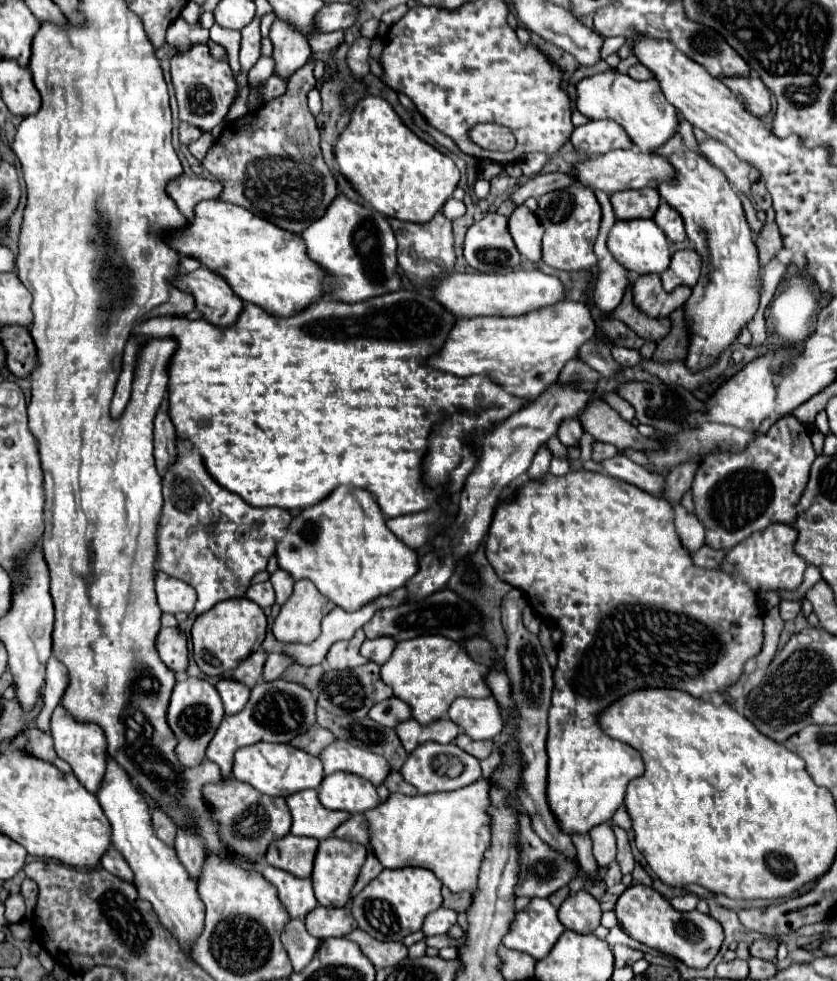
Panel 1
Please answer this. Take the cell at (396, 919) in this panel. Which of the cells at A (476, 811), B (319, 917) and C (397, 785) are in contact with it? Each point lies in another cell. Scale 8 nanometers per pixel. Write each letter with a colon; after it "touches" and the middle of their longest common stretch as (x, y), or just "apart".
A: touches (418, 867)
B: touches (352, 915)
C: apart

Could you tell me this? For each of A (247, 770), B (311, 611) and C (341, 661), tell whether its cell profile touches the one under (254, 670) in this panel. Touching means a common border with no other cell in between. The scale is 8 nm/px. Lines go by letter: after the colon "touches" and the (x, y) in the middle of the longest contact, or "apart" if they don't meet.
A: apart
B: apart
C: apart

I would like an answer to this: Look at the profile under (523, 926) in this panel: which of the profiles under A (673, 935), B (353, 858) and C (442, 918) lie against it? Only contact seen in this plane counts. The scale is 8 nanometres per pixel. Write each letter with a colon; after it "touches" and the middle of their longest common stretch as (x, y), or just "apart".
A: apart
B: apart
C: apart

